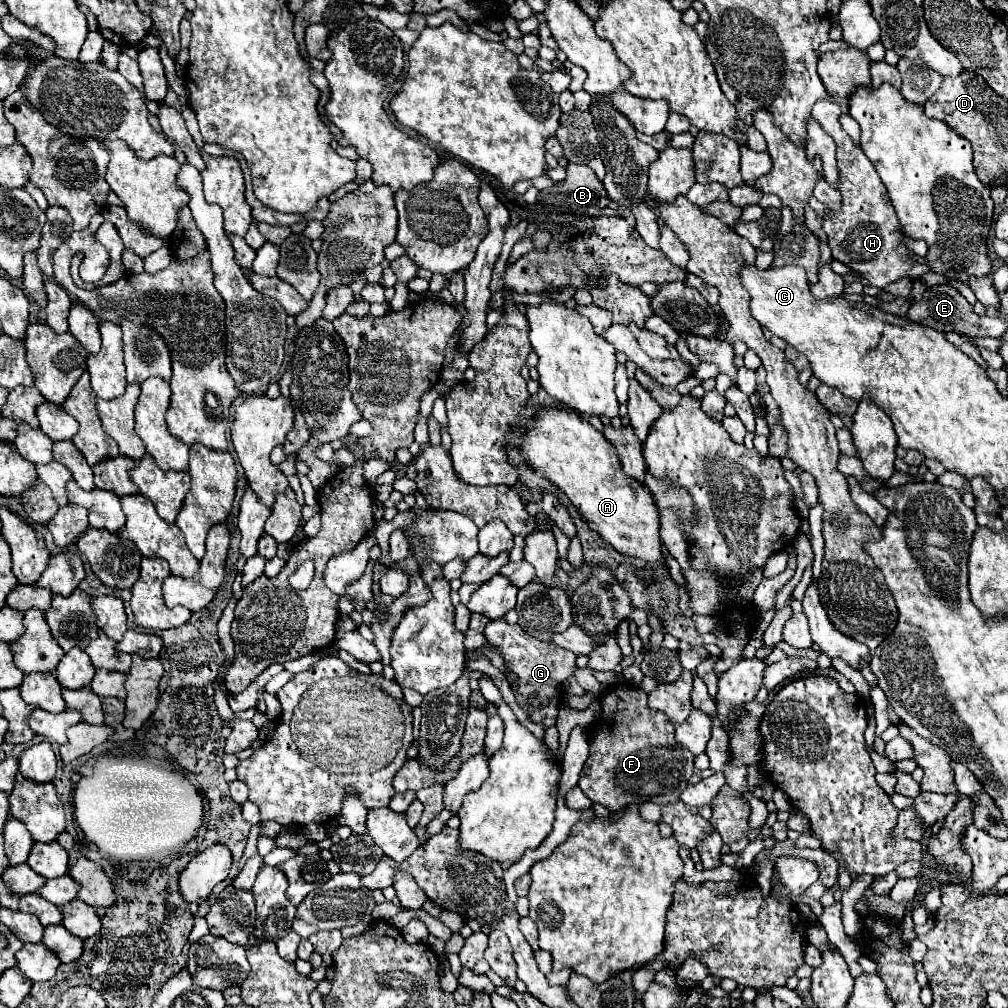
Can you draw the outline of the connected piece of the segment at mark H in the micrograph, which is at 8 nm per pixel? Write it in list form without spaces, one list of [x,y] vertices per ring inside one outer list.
[[[821,99],[813,107],[813,119],[837,143],[837,163],[841,171],[839,191],[843,197],[843,207],[839,213],[831,213],[829,217],[823,217],[823,229],[829,237],[833,259],[845,263],[853,271],[859,271],[863,279],[869,281],[869,285],[881,289],[905,277],[905,273],[915,265],[915,261],[909,259],[911,251],[901,243],[901,237],[905,235],[899,231],[897,217],[893,213],[885,185],[881,185],[881,179],[877,177],[873,163],[865,157],[861,147],[853,145],[849,135],[841,129],[839,117],[841,117],[841,109],[833,101]]]

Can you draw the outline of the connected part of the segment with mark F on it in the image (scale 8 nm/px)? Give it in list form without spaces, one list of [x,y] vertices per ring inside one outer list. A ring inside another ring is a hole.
[[[627,683],[611,685],[601,697],[601,705],[603,713],[595,721],[595,725],[601,727],[589,743],[589,757],[579,779],[581,791],[609,811],[645,801],[657,805],[679,801],[687,781],[693,777],[695,757],[689,757],[689,753],[673,741],[673,725],[665,725],[665,717],[649,709],[647,693]]]

